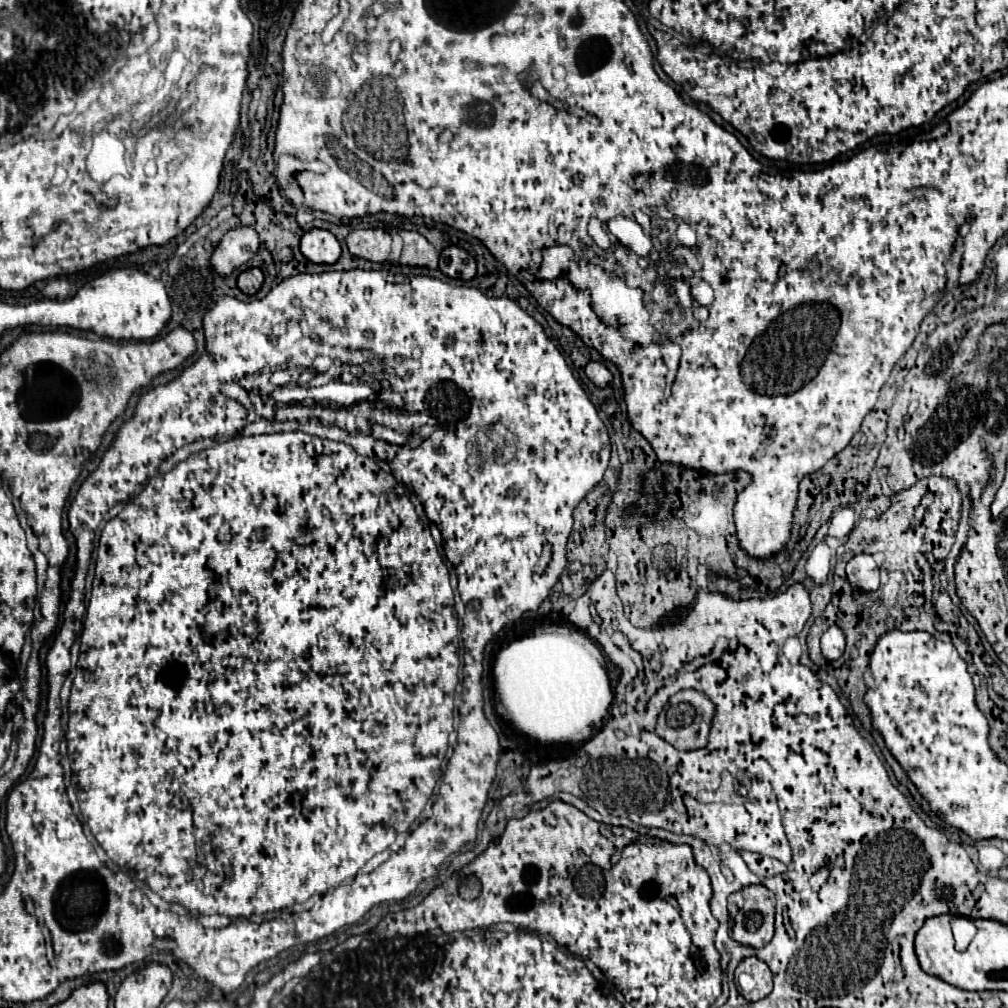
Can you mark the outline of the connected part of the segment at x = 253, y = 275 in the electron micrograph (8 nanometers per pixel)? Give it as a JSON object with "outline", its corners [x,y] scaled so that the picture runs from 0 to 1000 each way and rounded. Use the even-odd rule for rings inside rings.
{"outline":[[[246,266],[236,274],[236,286],[242,292],[254,292],[258,288],[260,280],[262,280],[262,274],[260,274],[258,266]]]}

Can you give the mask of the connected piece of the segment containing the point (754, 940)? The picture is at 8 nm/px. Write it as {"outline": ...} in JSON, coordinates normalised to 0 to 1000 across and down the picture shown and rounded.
{"outline":[[[742,879],[730,887],[724,887],[722,895],[728,895],[732,901],[726,931],[744,940],[760,938],[768,929],[768,887],[758,879]]]}

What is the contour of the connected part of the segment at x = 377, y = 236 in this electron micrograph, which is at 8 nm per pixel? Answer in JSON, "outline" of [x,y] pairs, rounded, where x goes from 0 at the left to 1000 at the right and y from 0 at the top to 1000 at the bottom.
{"outline":[[[349,228],[343,236],[343,244],[349,254],[379,262],[387,252],[389,234],[383,228]]]}

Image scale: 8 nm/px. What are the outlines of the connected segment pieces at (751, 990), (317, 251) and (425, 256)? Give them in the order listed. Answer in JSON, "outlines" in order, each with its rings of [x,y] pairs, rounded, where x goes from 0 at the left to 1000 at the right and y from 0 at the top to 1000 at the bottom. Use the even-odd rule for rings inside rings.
{"outlines":[[[[738,950],[730,960],[732,984],[742,994],[752,994],[766,984],[766,964],[752,950]]],[[[310,226],[300,234],[298,250],[312,262],[331,262],[337,256],[337,240],[325,228]]],[[[399,228],[397,234],[401,236],[401,264],[435,266],[435,250],[421,234],[405,228]]]]}

